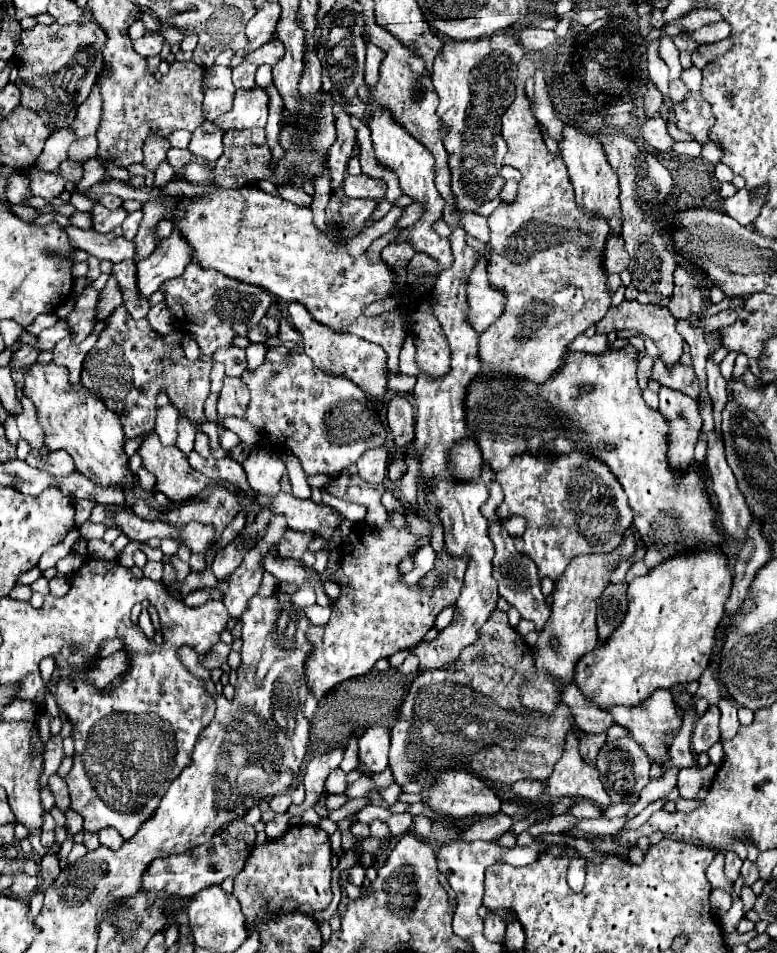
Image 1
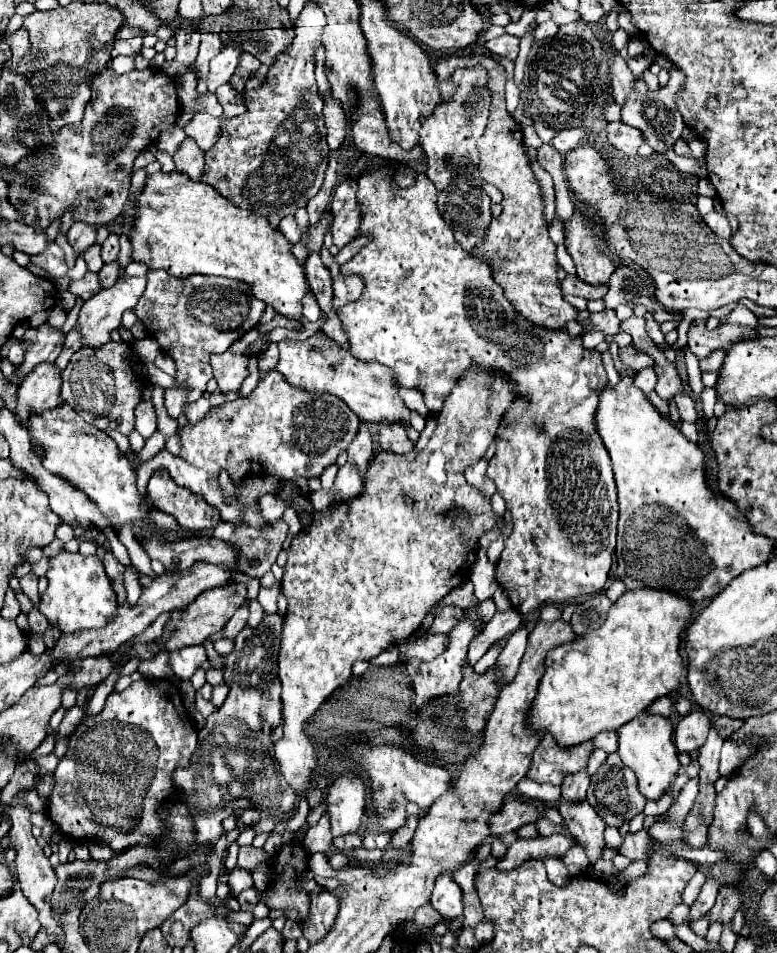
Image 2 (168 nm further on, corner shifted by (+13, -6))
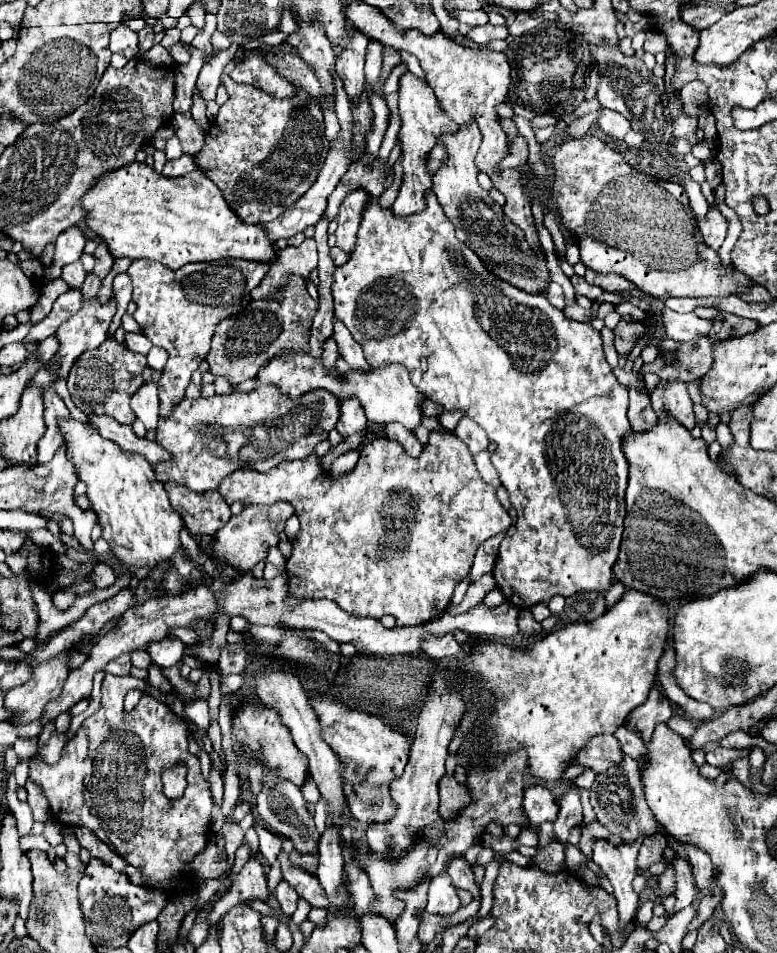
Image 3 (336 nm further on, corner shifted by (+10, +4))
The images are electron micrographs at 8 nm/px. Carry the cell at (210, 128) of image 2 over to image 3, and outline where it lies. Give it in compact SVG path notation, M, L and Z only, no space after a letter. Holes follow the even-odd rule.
M176 112L170 122L172 122L174 132L180 138L182 148L184 148L186 154L194 156L196 152L202 150L204 138L206 138L206 130L198 122L194 122L194 118L186 118L184 114L178 114Z

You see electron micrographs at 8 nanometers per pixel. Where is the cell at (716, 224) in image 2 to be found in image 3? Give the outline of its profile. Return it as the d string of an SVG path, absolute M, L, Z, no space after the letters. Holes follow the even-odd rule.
M714 206L708 210L708 214L698 222L698 228L700 232L704 234L704 242L718 250L726 238L726 232L728 232L728 220L720 214L720 210Z

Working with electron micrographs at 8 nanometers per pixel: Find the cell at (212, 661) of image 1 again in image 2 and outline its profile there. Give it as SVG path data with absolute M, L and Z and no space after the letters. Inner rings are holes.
M187 646L175 652L169 652L169 668L173 670L173 674L181 680L189 680L193 676L193 672L207 660L205 648L199 646Z

